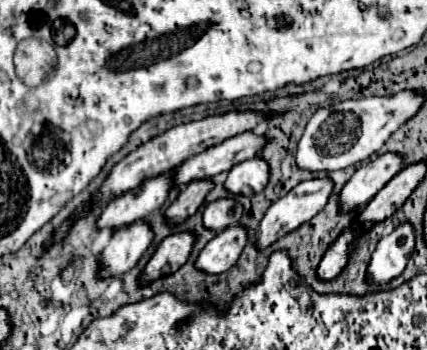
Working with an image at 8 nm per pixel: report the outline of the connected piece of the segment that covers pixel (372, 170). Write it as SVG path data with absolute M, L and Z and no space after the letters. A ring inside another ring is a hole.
M393 153L379 155L367 165L359 167L339 193L339 213L351 213L369 203L397 173L401 171L401 157Z

